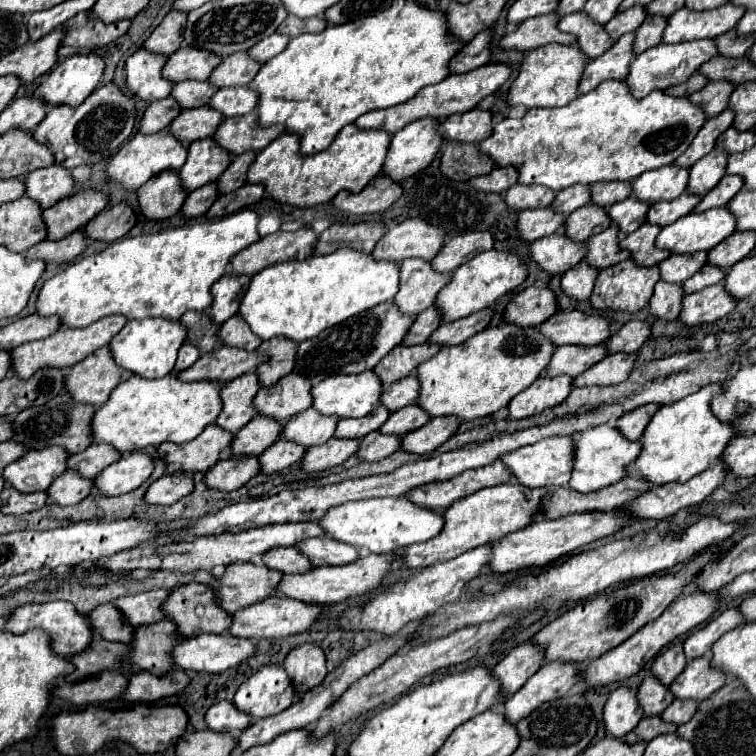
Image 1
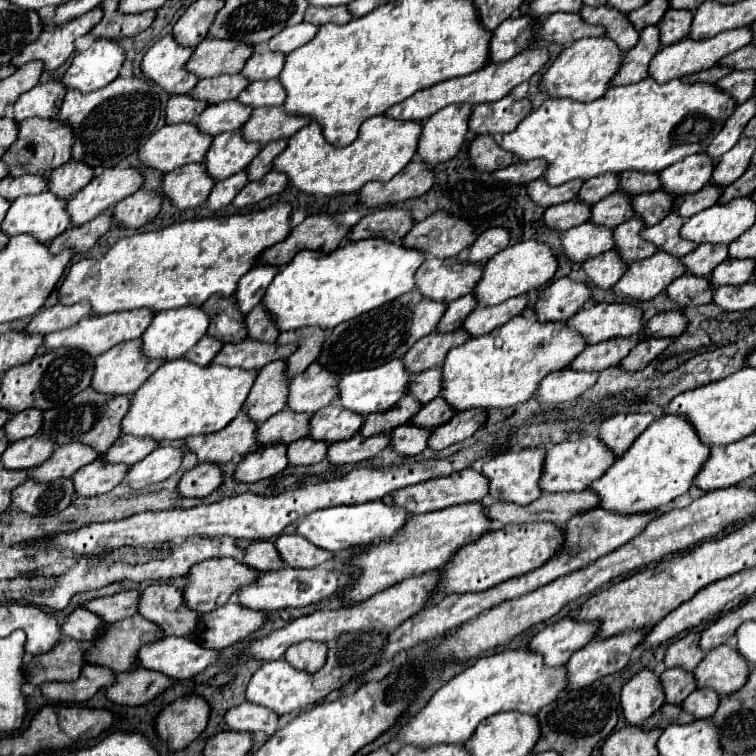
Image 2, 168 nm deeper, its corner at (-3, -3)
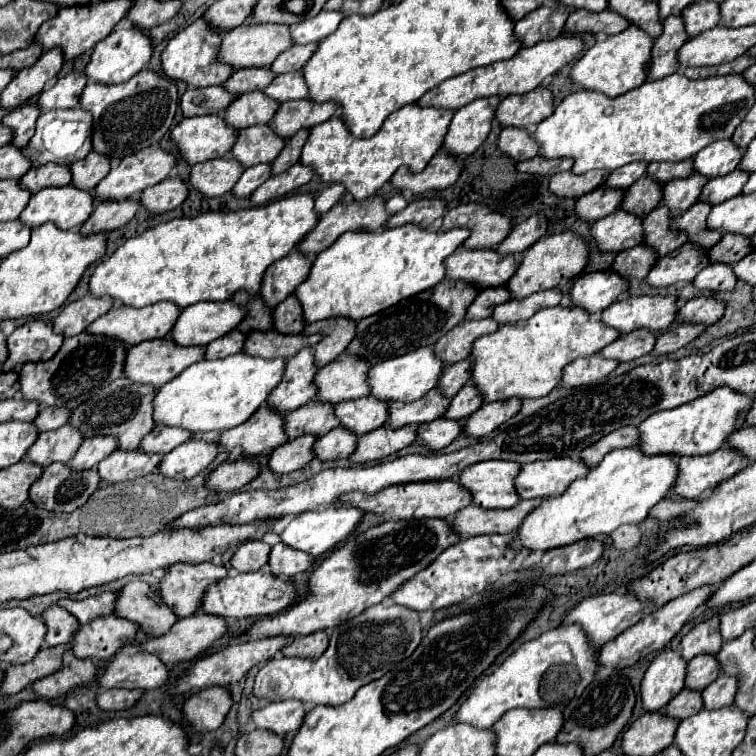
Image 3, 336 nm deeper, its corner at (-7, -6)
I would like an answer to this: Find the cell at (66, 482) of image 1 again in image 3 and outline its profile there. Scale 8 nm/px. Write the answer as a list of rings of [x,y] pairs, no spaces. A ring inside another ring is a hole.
[[[114,451],[106,459],[102,459],[96,465],[96,471],[102,479],[102,483],[120,483],[136,477],[144,477],[146,473],[152,473],[156,465],[160,463],[162,455],[146,455],[140,451]]]

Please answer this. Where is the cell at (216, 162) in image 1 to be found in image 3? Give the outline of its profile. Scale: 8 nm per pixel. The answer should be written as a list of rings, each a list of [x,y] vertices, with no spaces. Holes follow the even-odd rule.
[[[256,125],[238,131],[236,143],[228,157],[238,161],[242,167],[252,167],[258,163],[272,163],[272,157],[276,157],[282,147],[284,141],[280,141],[280,137],[276,137],[268,125]]]

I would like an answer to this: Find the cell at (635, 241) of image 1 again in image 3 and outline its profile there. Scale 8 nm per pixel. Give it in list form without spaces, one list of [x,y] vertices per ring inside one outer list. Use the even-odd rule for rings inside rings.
[[[694,203],[682,217],[672,221],[670,227],[674,231],[684,231],[688,235],[688,243],[698,245],[700,249],[710,249],[722,239],[720,233],[712,233],[710,229],[706,229],[706,217],[710,209],[712,207],[704,203]]]

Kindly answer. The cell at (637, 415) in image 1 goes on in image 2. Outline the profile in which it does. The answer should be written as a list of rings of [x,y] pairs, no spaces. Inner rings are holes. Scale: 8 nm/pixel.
[[[628,412],[628,414],[616,414],[614,418],[608,418],[600,430],[598,438],[616,454],[624,454],[628,446],[654,422],[654,414],[650,412]]]

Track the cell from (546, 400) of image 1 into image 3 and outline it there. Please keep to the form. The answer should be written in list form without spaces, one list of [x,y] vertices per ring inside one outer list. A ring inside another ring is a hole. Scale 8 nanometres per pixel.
[[[600,355],[576,359],[564,367],[560,385],[574,389],[574,387],[584,387],[584,385],[596,383],[596,381],[604,379],[608,373],[612,373],[616,369],[616,365],[618,365],[618,361],[604,359]]]

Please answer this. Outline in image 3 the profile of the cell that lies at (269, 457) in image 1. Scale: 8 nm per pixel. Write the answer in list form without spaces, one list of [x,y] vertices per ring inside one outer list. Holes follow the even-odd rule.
[[[336,427],[324,437],[316,439],[314,443],[314,457],[318,461],[336,461],[336,459],[346,459],[348,453],[356,447],[356,435],[348,433],[344,427]]]

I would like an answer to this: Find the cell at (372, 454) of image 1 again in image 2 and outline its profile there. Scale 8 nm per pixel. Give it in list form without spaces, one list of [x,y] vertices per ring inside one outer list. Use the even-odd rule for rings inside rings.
[[[398,426],[396,430],[392,430],[390,434],[390,444],[394,446],[396,452],[406,454],[406,456],[416,456],[420,452],[424,452],[428,448],[428,438],[430,438],[428,428],[420,428],[420,426]]]

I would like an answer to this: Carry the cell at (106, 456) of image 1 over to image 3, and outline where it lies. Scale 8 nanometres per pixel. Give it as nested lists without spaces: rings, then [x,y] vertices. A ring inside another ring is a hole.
[[[152,429],[152,433],[148,433],[144,437],[144,441],[140,441],[138,449],[142,453],[152,453],[152,455],[166,455],[170,453],[174,447],[178,447],[180,443],[188,441],[192,437],[192,433],[184,433],[184,429]]]

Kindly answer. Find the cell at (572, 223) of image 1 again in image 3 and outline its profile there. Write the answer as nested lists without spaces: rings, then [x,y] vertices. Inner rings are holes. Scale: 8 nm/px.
[[[640,177],[634,185],[624,191],[624,199],[618,209],[628,211],[636,217],[644,217],[660,203],[660,185],[652,177]]]

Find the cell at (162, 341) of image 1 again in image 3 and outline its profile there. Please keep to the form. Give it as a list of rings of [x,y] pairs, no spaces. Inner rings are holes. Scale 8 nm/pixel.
[[[204,301],[200,305],[190,305],[180,313],[170,331],[170,337],[180,347],[208,345],[216,337],[236,329],[242,317],[244,309],[232,305],[230,301]]]

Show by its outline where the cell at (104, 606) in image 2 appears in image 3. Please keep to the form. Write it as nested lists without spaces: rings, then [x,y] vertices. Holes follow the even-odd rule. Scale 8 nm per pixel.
[[[102,593],[96,597],[88,597],[82,601],[74,599],[60,599],[58,605],[70,611],[82,625],[88,625],[90,621],[106,615],[114,615],[116,611],[116,597],[118,593]]]

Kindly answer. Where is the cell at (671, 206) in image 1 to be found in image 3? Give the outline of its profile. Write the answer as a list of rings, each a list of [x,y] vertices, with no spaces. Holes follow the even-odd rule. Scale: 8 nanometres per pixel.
[[[736,169],[734,173],[728,173],[728,177],[716,177],[716,181],[708,181],[698,197],[698,201],[716,205],[724,203],[736,195],[740,195],[740,189],[744,187],[744,181],[748,179],[748,173]]]

